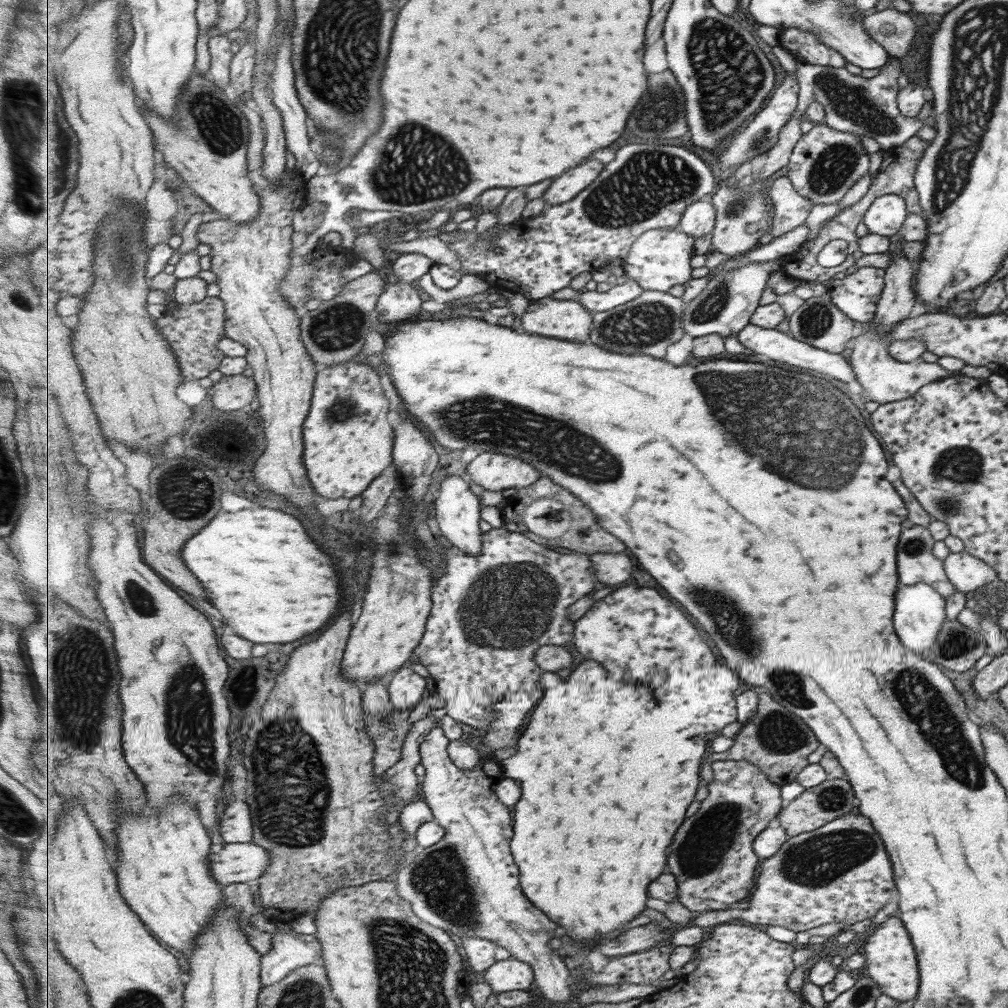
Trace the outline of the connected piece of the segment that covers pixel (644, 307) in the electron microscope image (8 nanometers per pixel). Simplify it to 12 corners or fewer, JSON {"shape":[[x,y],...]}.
{"shape":[[659,291],[594,313],[591,343],[663,359],[682,298]]}

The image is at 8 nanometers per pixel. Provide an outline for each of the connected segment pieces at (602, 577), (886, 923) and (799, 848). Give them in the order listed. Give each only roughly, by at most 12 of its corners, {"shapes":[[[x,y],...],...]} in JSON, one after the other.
{"shapes":[[[628,552],[589,554],[600,586],[624,586],[633,574]],[[889,915],[862,946],[865,974],[911,1002],[918,966],[909,935]],[[852,812],[764,859],[754,926],[848,927],[897,902],[869,819]]]}

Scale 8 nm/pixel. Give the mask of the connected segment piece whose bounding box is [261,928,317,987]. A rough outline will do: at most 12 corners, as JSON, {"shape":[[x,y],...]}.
{"shape":[[292,928],[273,933],[262,955],[262,985],[313,964],[317,952]]}

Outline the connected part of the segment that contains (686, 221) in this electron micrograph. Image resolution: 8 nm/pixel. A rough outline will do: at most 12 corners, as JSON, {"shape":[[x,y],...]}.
{"shape":[[701,199],[685,209],[679,229],[708,241],[717,207]]}

